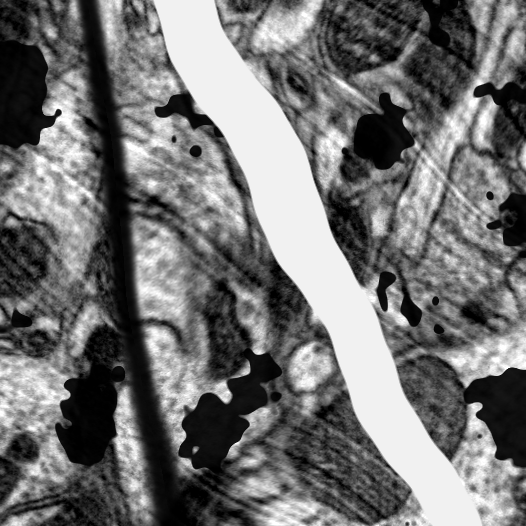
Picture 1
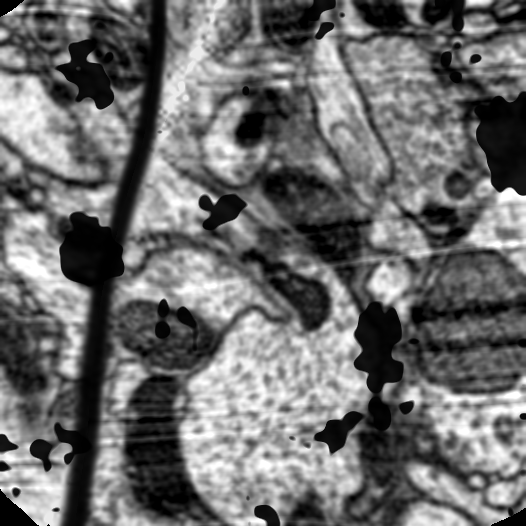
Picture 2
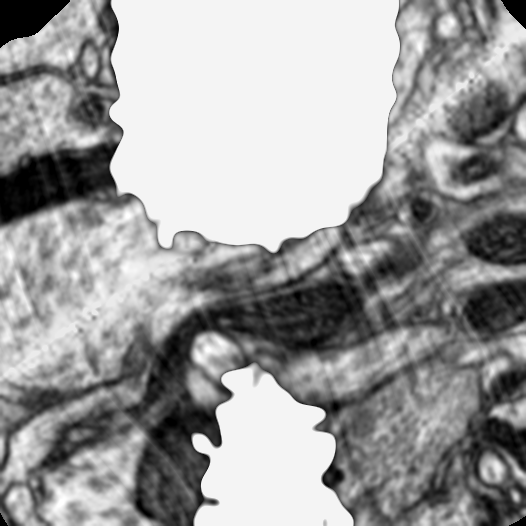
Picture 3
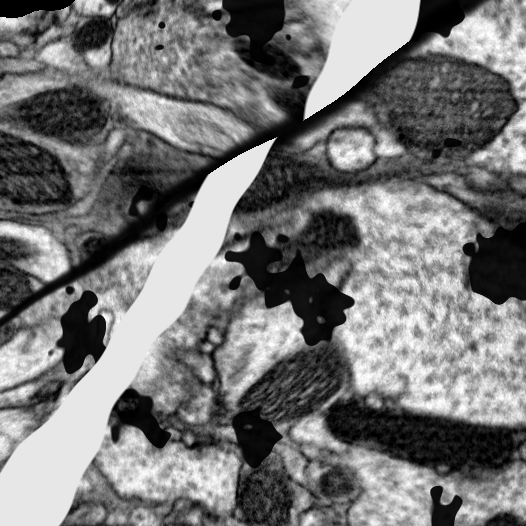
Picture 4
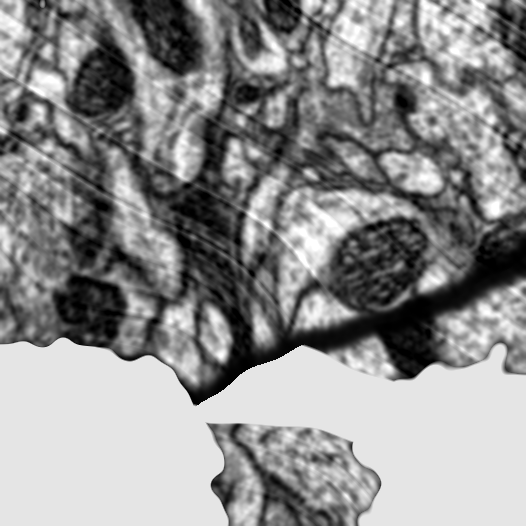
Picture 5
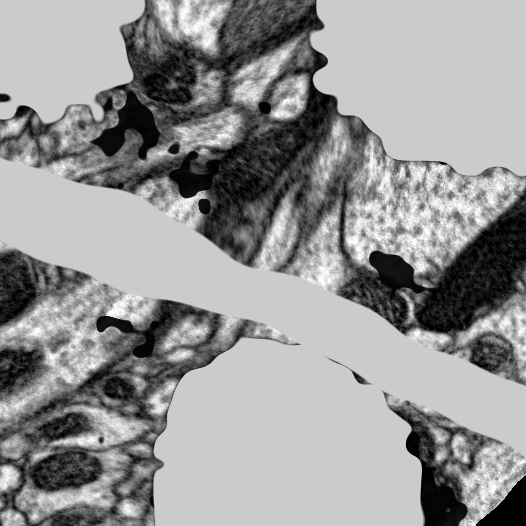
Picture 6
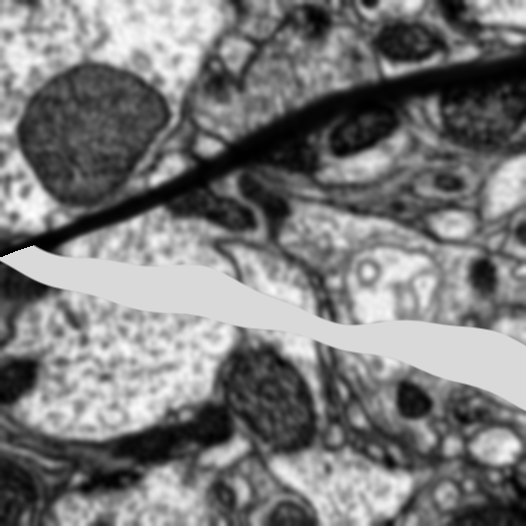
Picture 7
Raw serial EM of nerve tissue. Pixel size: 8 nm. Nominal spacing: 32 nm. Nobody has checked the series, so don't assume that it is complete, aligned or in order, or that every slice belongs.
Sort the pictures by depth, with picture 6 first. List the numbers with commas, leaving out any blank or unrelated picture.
6, 5, 3, 4, 2, 1, 7

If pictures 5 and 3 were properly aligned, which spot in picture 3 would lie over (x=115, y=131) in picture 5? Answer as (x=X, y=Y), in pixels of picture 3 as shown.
(x=444, y=321)

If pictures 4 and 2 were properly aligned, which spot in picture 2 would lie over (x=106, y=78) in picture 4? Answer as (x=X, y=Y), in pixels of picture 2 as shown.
(x=339, y=39)

